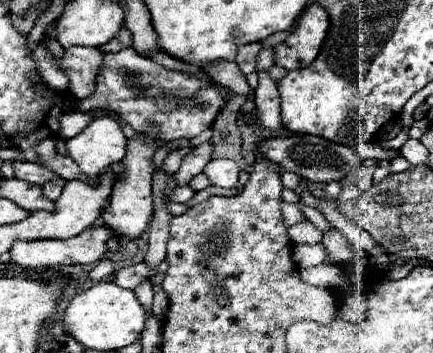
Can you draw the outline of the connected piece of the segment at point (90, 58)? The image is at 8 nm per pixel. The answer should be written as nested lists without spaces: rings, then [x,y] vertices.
[[[68,47],[62,59],[56,63],[66,71],[69,89],[76,99],[86,99],[92,95],[98,71],[104,63],[104,53],[90,47]]]

